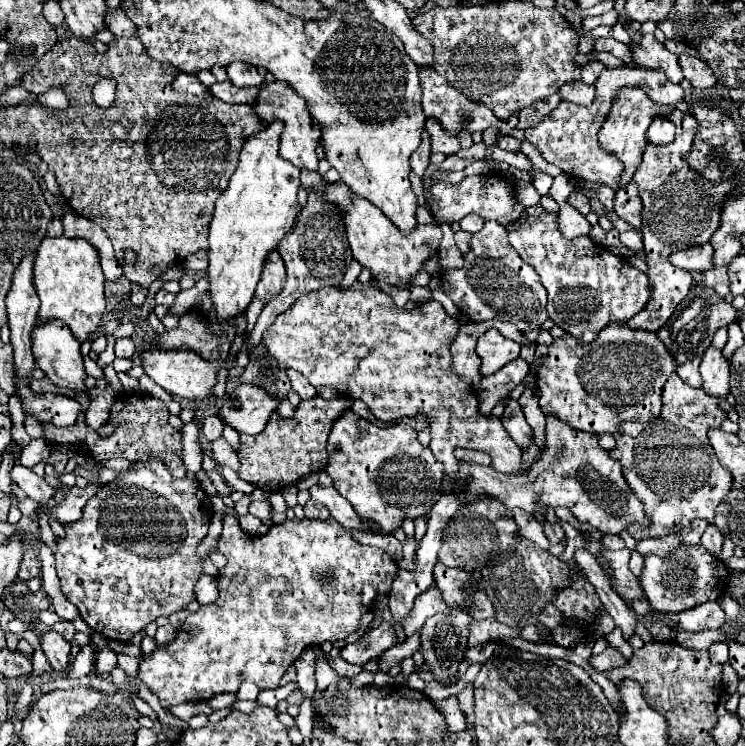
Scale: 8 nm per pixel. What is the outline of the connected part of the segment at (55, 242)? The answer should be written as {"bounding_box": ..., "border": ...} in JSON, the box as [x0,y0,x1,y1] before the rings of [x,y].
{"bounding_box":[34,238,106,342],"border":[[[44,238],[34,262],[34,286],[40,296],[40,320],[60,318],[74,332],[74,336],[84,342],[90,332],[100,326],[102,314],[106,310],[104,296],[104,274],[100,268],[98,252],[92,244],[80,238]]]}

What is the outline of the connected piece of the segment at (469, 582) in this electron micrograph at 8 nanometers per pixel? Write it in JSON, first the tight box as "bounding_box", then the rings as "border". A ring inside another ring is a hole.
{"bounding_box":[434,562,494,620],"border":[[[442,562],[434,566],[434,580],[442,590],[442,598],[448,606],[466,608],[476,620],[494,618],[494,608],[488,602],[482,586],[472,580],[472,574],[458,568],[448,568]]]}

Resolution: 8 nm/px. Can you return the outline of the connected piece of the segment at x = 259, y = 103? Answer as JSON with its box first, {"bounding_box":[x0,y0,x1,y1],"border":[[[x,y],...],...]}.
{"bounding_box":[250,80,320,170],"border":[[[274,80],[270,84],[260,84],[260,92],[254,100],[254,104],[250,104],[252,110],[258,114],[258,118],[264,124],[272,124],[276,120],[284,122],[284,130],[282,130],[282,140],[280,140],[280,156],[290,160],[294,166],[298,168],[308,168],[308,170],[318,170],[318,158],[316,158],[316,146],[318,146],[318,138],[320,138],[320,130],[316,126],[312,126],[312,118],[308,112],[308,104],[304,98],[300,98],[296,94],[296,90],[284,82],[284,80]]]}

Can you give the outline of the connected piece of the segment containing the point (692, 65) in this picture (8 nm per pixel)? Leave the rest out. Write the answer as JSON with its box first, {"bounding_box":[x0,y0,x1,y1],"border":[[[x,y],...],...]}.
{"bounding_box":[678,54,716,90],"border":[[[680,54],[678,62],[680,62],[680,68],[684,72],[684,78],[688,78],[694,88],[708,90],[708,88],[712,88],[716,84],[714,74],[708,72],[708,66],[702,60],[698,60],[698,58],[690,56],[690,54]]]}

